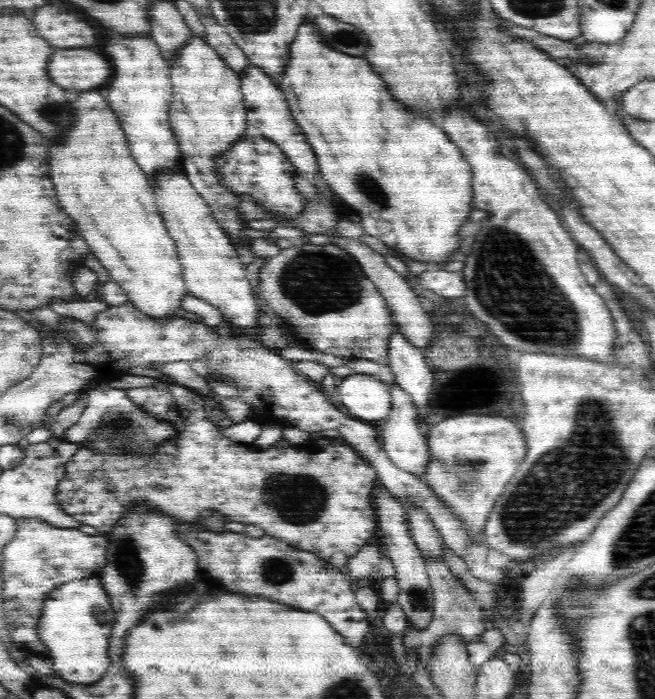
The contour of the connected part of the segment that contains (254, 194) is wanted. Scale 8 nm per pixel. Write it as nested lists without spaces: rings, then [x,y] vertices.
[[[244,136],[237,145],[220,158],[218,171],[224,178],[226,187],[238,191],[242,201],[263,202],[265,208],[271,208],[273,212],[289,218],[291,225],[293,225],[292,220],[297,218],[308,202],[294,186],[294,180],[298,174],[296,168],[290,164],[289,158],[284,155],[282,149],[269,138]]]

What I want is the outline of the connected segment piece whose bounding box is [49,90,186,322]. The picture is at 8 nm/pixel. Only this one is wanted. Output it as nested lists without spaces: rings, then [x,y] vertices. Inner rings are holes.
[[[88,90],[84,92],[84,98],[76,98],[76,114],[80,114],[80,118],[76,118],[76,130],[68,134],[68,142],[64,142],[60,150],[56,150],[58,144],[50,142],[49,145],[52,154],[52,182],[56,186],[58,200],[64,206],[64,212],[74,222],[86,222],[76,224],[82,232],[82,238],[86,240],[84,244],[90,247],[110,278],[124,289],[128,302],[156,322],[170,322],[178,317],[174,312],[180,308],[180,300],[186,296],[186,281],[176,243],[160,215],[152,186],[148,186],[149,180],[144,178],[144,172],[130,156],[128,140],[124,138],[124,130],[120,130],[120,122],[112,118],[112,110],[108,108],[108,101],[98,90]]]

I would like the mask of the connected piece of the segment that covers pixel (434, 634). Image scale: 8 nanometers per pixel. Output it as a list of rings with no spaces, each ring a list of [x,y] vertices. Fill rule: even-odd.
[[[434,564],[425,567],[429,576],[433,597],[435,600],[433,606],[432,620],[427,624],[425,629],[407,630],[404,632],[402,641],[405,647],[420,648],[420,646],[430,646],[442,634],[452,630],[458,631],[468,642],[476,640],[479,635],[486,631],[484,624],[483,609],[478,605],[476,599],[471,598],[471,593],[463,586],[460,579],[452,575],[450,568],[446,565]]]

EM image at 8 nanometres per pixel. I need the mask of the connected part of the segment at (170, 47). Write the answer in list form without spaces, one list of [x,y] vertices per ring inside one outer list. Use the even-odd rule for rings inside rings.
[[[157,3],[150,6],[150,38],[156,41],[164,60],[169,65],[178,62],[182,48],[193,37],[193,33],[180,15],[175,4]]]

